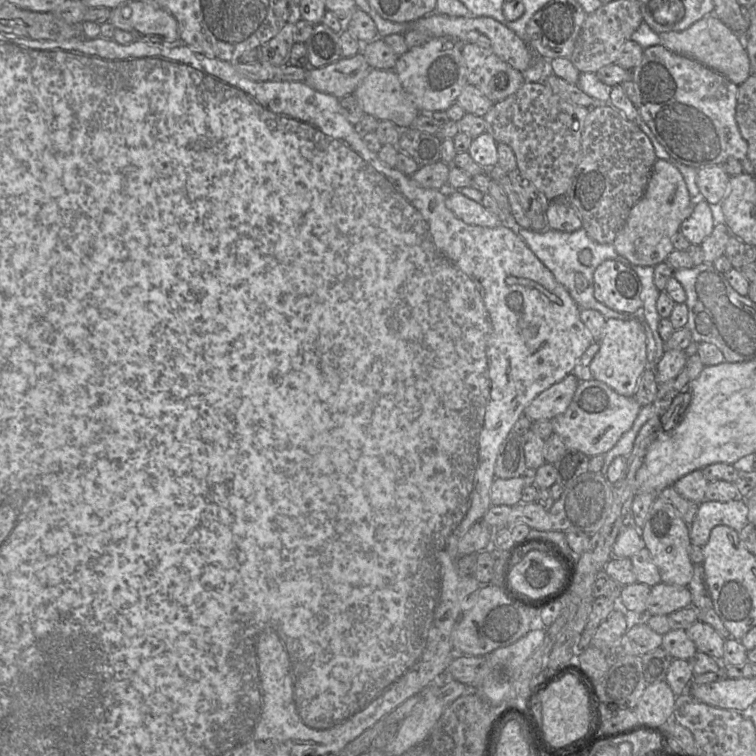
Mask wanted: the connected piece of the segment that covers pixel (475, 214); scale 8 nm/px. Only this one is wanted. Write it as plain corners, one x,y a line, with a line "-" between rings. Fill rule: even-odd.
459,191
447,195
447,199
454,215
468,225
491,228
501,224
500,220
481,203
467,198

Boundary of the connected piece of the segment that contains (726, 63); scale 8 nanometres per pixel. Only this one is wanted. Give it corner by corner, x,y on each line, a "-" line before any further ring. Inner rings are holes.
714,14
704,16
685,30
662,32
659,37
661,44
670,51
699,61
736,85
742,84
751,74
750,61
742,37

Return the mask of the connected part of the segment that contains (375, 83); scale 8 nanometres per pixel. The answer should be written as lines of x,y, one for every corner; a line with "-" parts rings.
371,69
353,93
360,102
364,112
376,119
393,122
400,129
409,128
420,114
402,87
398,75
393,69

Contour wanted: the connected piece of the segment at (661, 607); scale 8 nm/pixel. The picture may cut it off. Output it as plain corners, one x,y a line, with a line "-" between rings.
660,582
650,589
646,615
669,615
690,605
692,605
692,599
688,586

